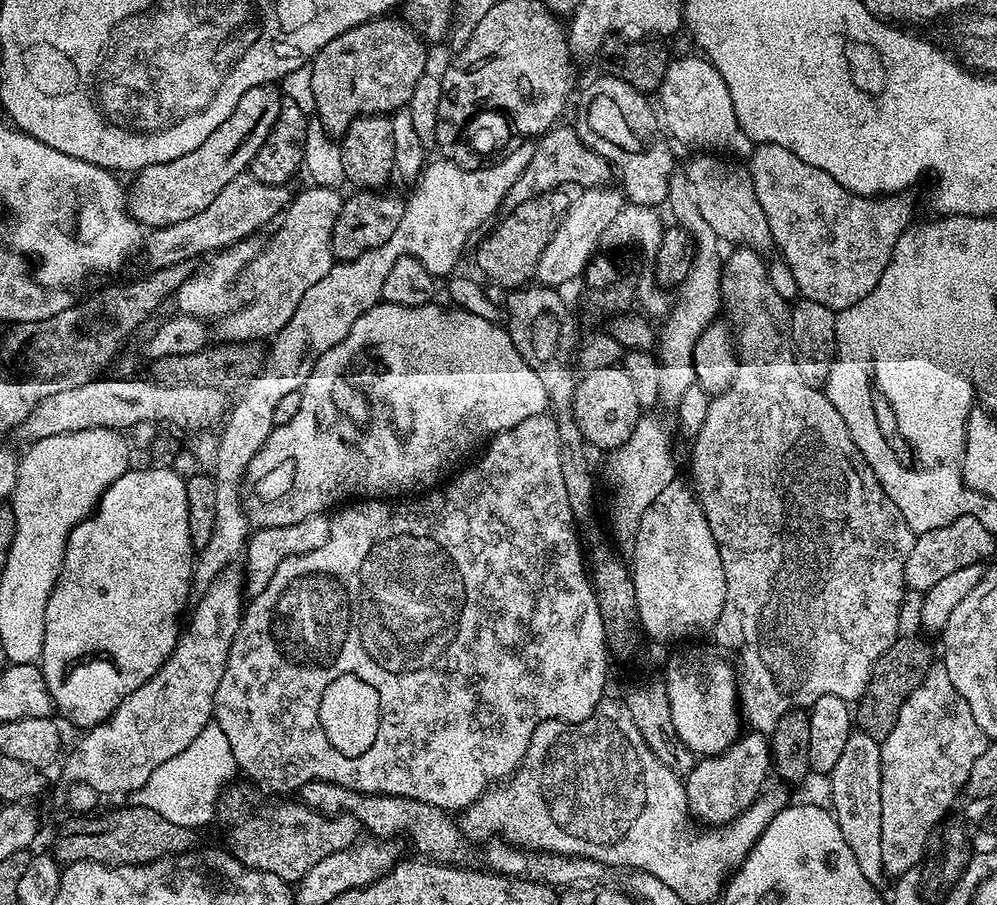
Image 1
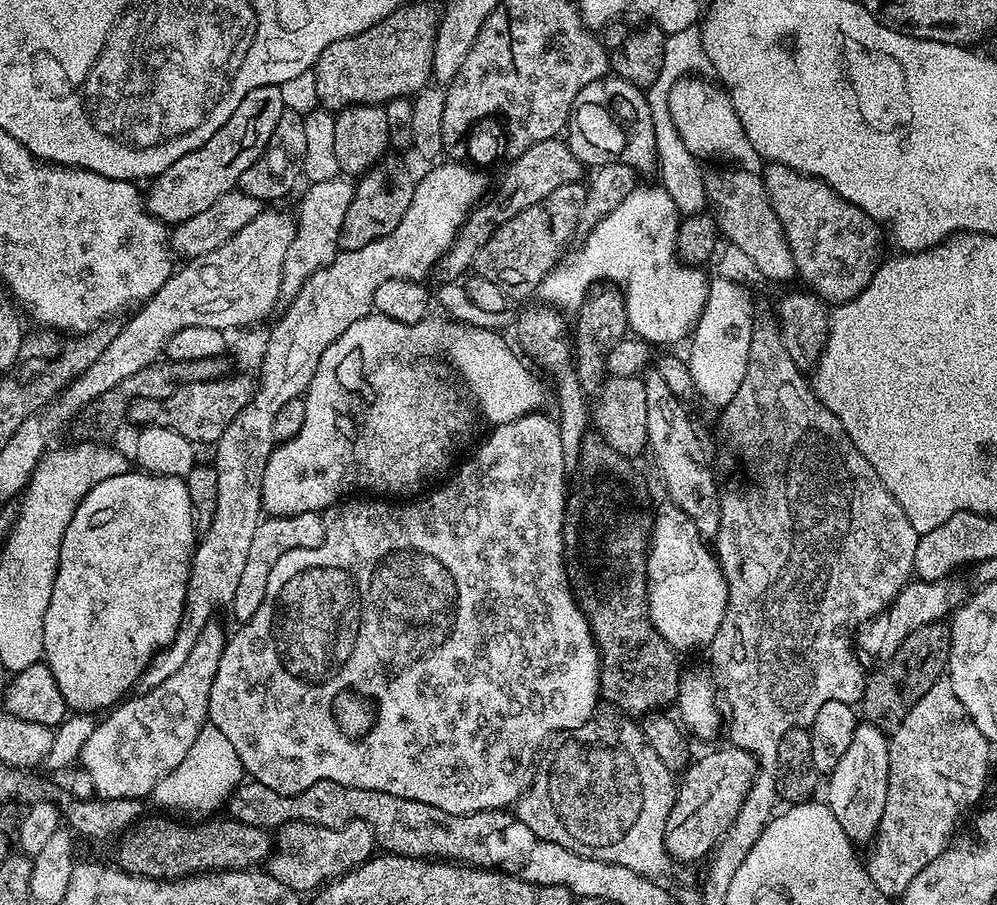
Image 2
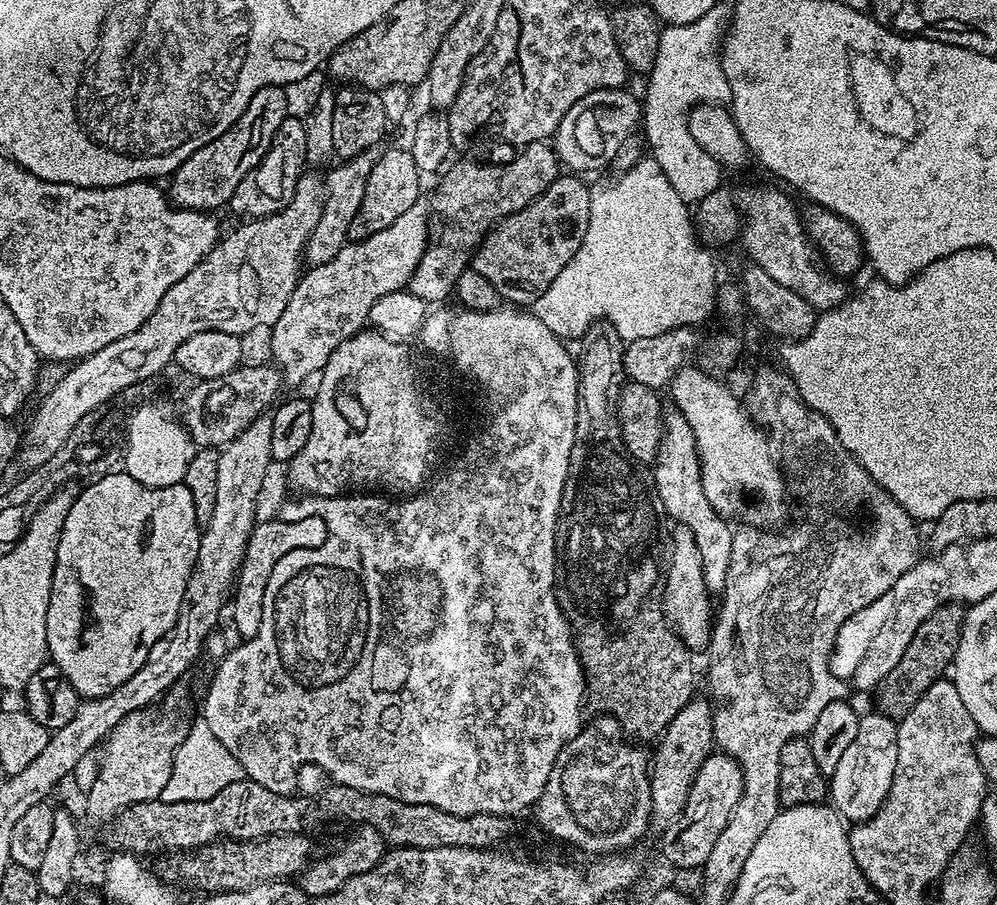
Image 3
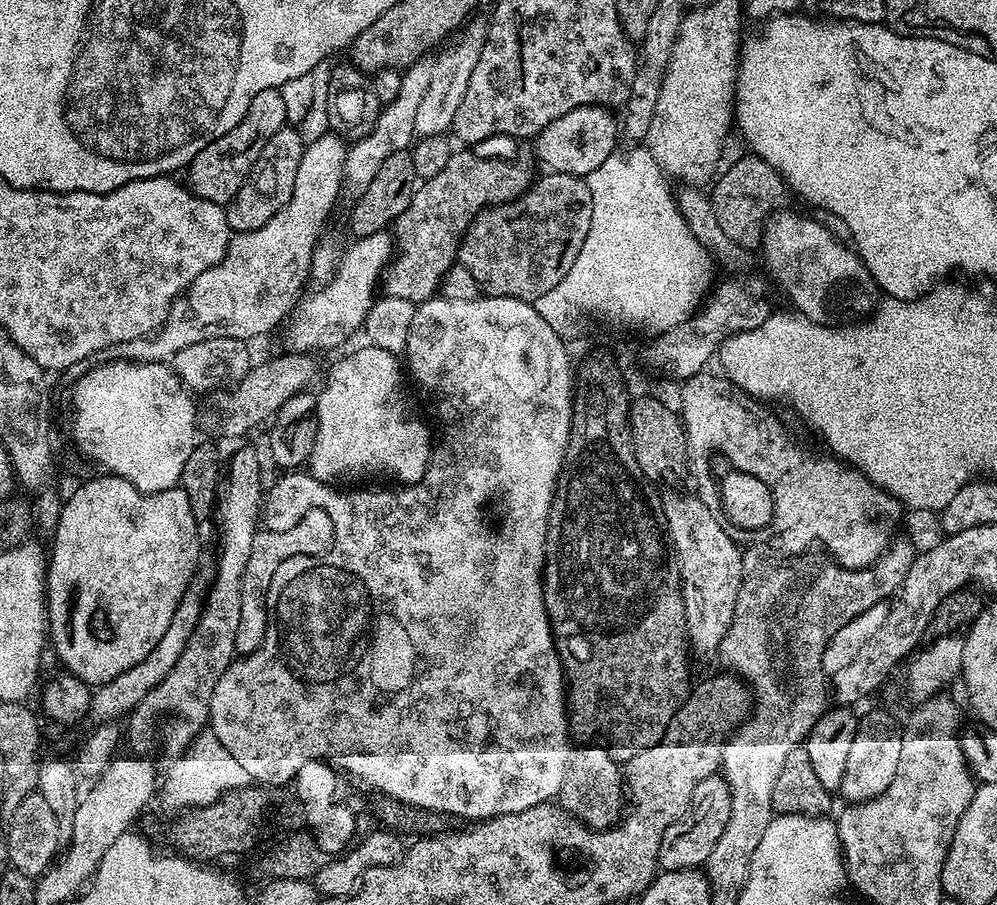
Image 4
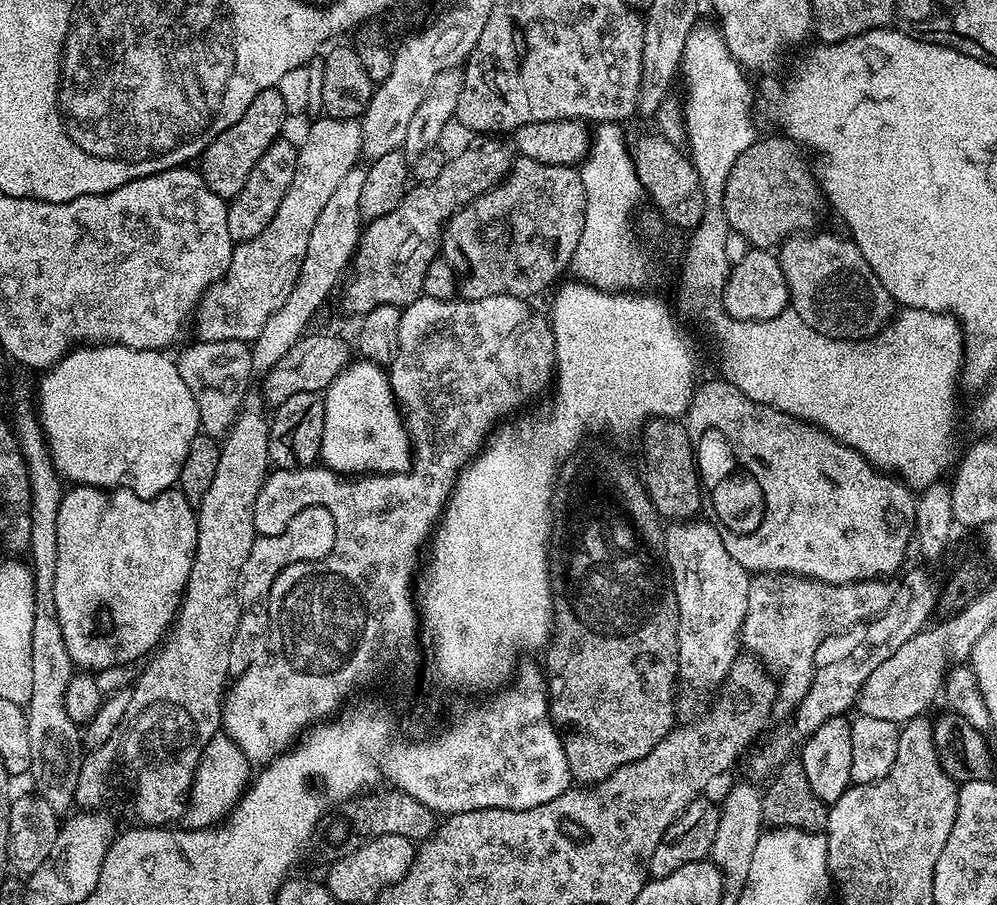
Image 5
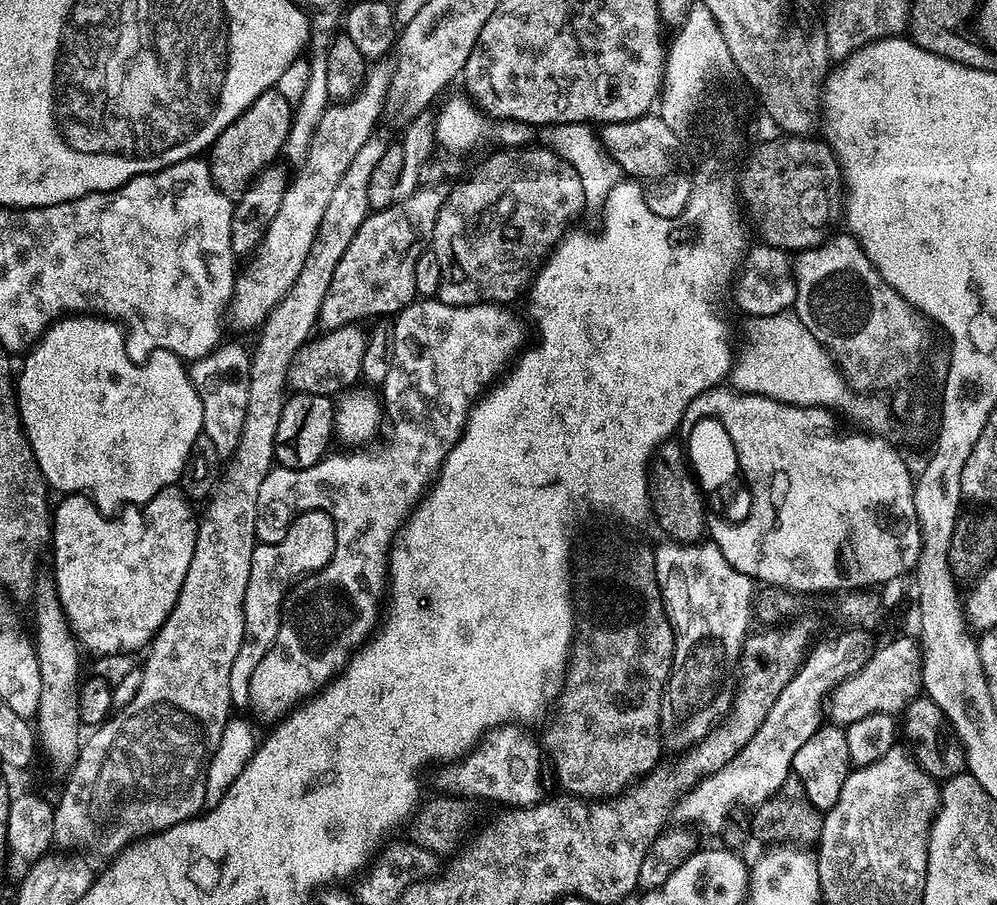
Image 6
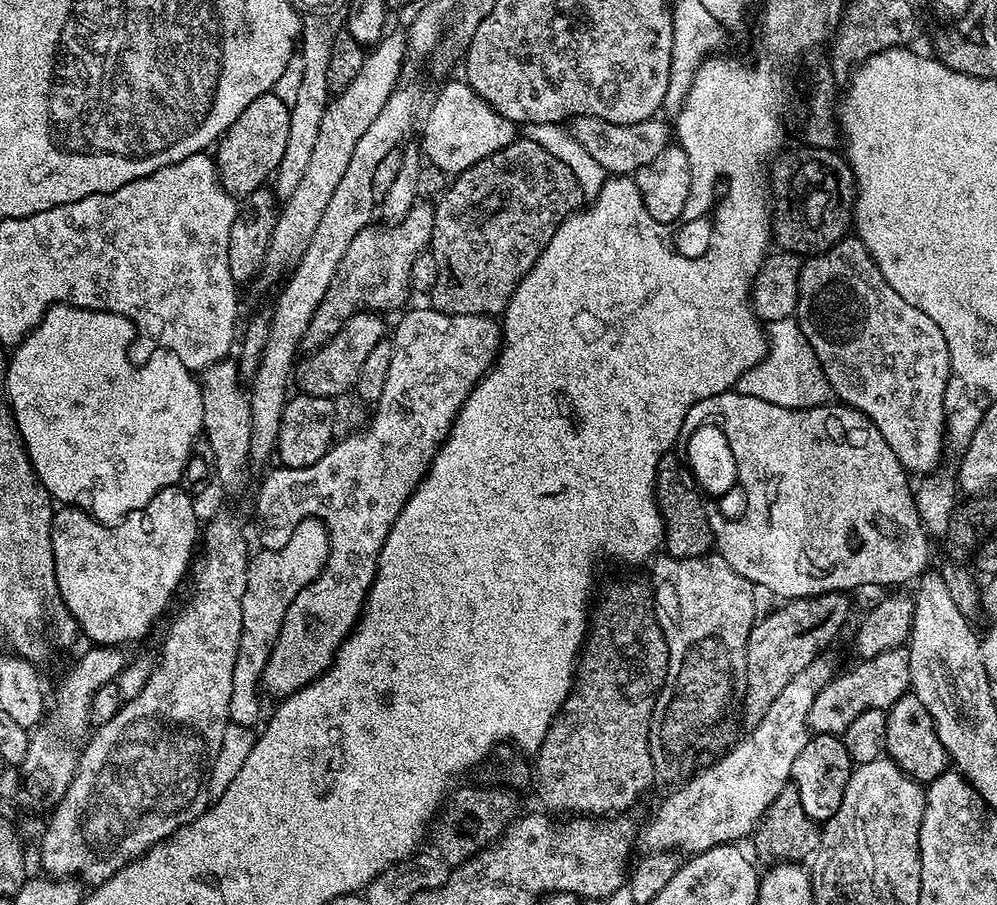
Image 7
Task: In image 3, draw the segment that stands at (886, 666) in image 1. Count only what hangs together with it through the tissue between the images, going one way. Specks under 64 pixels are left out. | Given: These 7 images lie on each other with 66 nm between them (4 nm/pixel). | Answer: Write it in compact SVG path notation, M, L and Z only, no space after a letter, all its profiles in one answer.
M946 604L934 610L934 614L918 626L914 638L910 638L910 646L906 646L906 654L898 658L898 666L894 666L894 670L890 670L890 674L886 674L883 682L874 689L875 707L880 714L899 722L903 716L910 714L910 710L914 710L914 702L926 694L928 687L949 671L958 650L960 625L964 623L965 611L963 604Z

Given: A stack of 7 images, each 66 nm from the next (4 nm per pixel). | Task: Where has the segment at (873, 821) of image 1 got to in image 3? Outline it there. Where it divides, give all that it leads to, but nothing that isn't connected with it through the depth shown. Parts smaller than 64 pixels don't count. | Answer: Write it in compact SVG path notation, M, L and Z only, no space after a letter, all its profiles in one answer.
M879 712L865 713L859 722L858 733L849 749L842 754L834 774L829 777L829 801L847 823L864 823L877 813L893 784L897 765L897 730L899 725Z

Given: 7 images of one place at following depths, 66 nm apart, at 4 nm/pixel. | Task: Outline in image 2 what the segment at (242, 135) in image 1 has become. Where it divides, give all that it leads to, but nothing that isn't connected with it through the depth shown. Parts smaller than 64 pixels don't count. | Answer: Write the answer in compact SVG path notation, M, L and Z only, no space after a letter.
M279 84L250 90L238 110L234 110L231 118L205 144L178 158L174 166L162 170L162 174L151 181L152 189L146 192L148 211L165 224L175 226L194 218L194 214L202 214L202 210L210 210L222 194L239 185L242 174L246 174L266 150L270 134L274 134L274 126L278 126L278 118L282 118L284 111Z

